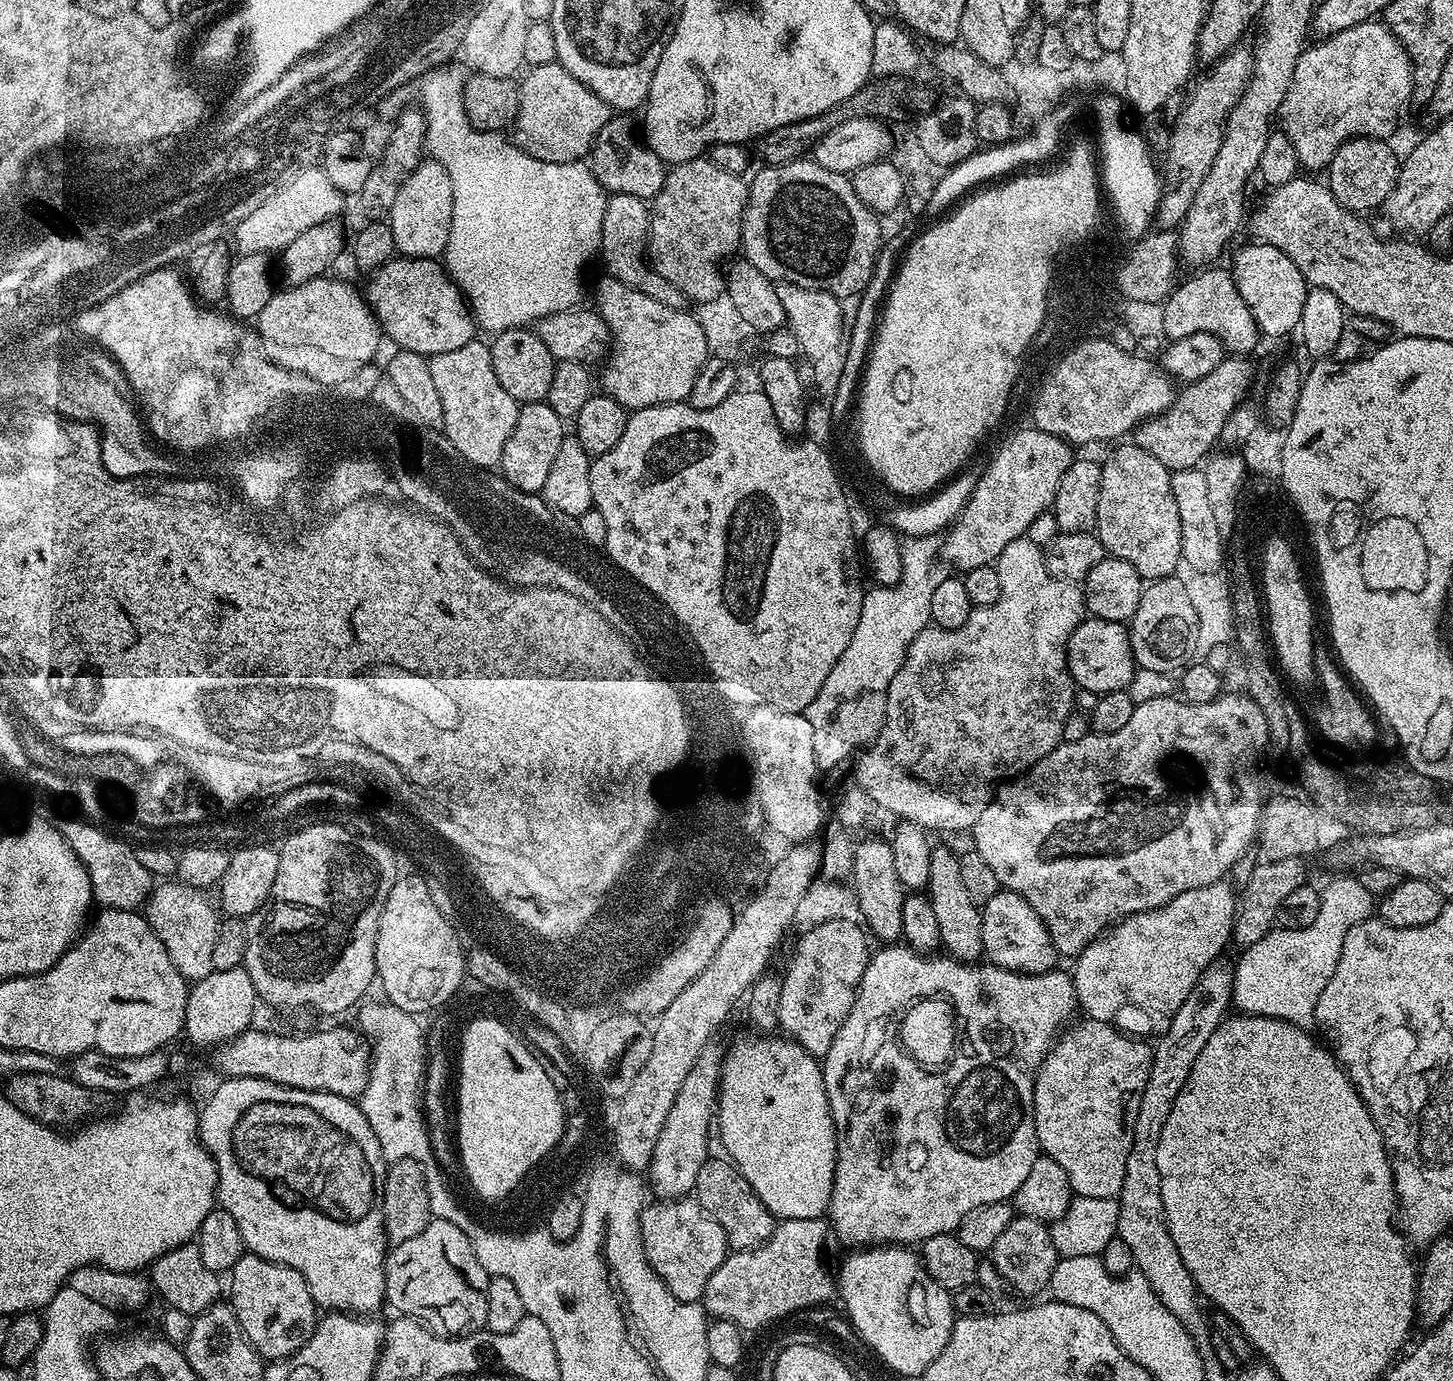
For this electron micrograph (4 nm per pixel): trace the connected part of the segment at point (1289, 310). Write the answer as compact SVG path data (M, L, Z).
M1248 242L1245 248L1237 250L1230 271L1238 286L1238 294L1242 294L1242 302L1250 306L1250 314L1254 314L1254 322L1265 337L1288 336L1299 329L1310 286L1302 278L1302 270L1298 270L1278 246Z

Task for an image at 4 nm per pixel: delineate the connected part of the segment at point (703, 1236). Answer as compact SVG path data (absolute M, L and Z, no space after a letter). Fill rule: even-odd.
M681 1198L678 1200L660 1200L656 1204L649 1203L640 1213L640 1237L648 1264L658 1274L658 1278L670 1290L670 1294L679 1300L699 1301L706 1290L706 1282L710 1282L710 1274L722 1266L725 1256L730 1249L728 1239L714 1222L714 1218L695 1198Z

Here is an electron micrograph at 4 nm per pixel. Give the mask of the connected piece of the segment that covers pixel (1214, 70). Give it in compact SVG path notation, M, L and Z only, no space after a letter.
M1237 46L1227 52L1221 60L1211 65L1207 71L1208 73L1200 81L1199 79L1195 81L1196 89L1189 94L1184 109L1177 114L1176 121L1172 124L1172 137L1168 140L1168 153L1164 156L1164 166L1162 164L1163 192L1154 221L1155 227L1160 230L1179 229L1194 202L1194 194L1198 194L1198 186L1202 186L1206 174L1210 174L1210 166L1214 166L1218 146L1222 146L1224 123L1228 121L1230 110L1234 110L1238 98L1244 92L1244 85L1252 76L1251 51L1247 47L1244 49L1244 46Z

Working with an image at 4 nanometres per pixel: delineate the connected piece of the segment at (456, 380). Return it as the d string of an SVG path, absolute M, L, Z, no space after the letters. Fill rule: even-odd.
M477 338L472 340L466 346L458 346L458 350L450 350L447 354L438 354L429 359L429 366L431 377L435 383L435 389L438 390L438 402L442 404L442 429L444 434L450 434L456 444L460 445L460 451L464 452L466 462L472 464L474 467L482 469L495 469L499 465L502 458L502 450L506 450L506 440L510 438L510 434L514 434L514 426L518 422L518 414L520 413L520 405L517 404L514 398L510 398L510 394L506 394L506 389L498 383L498 377L494 375L494 362L492 361L492 349L487 343L482 342L483 339Z

